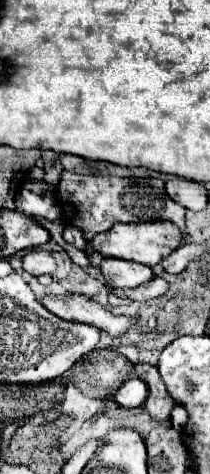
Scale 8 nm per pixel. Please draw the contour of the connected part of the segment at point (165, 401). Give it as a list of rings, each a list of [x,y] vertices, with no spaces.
[[[135,364],[135,372],[141,376],[143,382],[147,382],[147,388],[149,388],[147,402],[145,402],[147,412],[153,418],[157,418],[159,422],[169,420],[171,408],[173,408],[173,398],[169,396],[157,368],[151,364]]]

